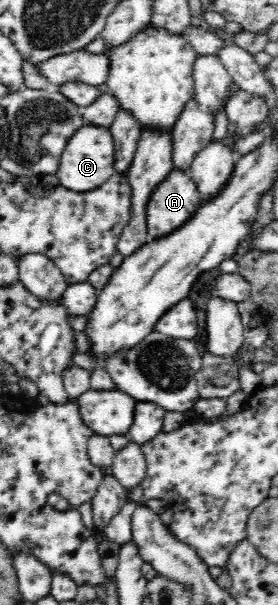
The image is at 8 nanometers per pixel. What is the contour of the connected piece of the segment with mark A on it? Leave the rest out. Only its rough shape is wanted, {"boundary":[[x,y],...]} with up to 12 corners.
{"boundary":[[171,171],[146,207],[149,239],[180,229],[202,203]]}

